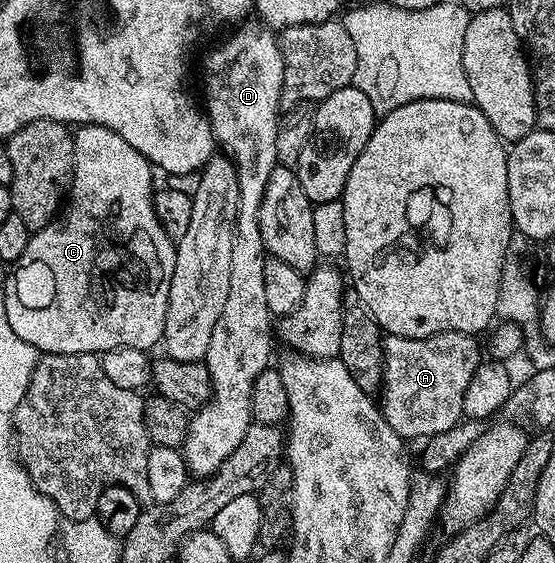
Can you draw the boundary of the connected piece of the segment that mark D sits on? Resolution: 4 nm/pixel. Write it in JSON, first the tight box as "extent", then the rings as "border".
{"extent":[182,23,284,479],"border":[[[253,23],[241,24],[239,28],[233,32],[237,33],[234,34],[229,41],[222,42],[204,61],[204,102],[202,101],[202,108],[208,121],[212,124],[212,133],[216,137],[219,148],[231,158],[231,161],[236,167],[240,202],[238,203],[236,237],[233,240],[233,251],[230,262],[229,295],[226,298],[226,305],[222,310],[222,315],[219,316],[218,323],[214,326],[214,333],[210,338],[210,345],[206,356],[206,364],[210,371],[210,379],[212,380],[212,400],[209,401],[208,404],[203,405],[200,409],[195,410],[194,416],[189,420],[188,434],[182,446],[182,454],[188,467],[189,474],[195,475],[200,479],[207,479],[211,477],[212,474],[216,473],[218,467],[222,463],[226,463],[228,456],[236,450],[240,443],[242,443],[242,439],[246,439],[248,429],[254,424],[252,420],[252,392],[254,391],[254,379],[258,379],[258,377],[262,375],[264,369],[269,368],[271,361],[268,360],[272,357],[272,337],[274,341],[274,318],[270,311],[270,307],[266,307],[266,250],[262,243],[262,231],[260,230],[260,208],[262,207],[262,197],[266,191],[266,183],[270,180],[270,173],[276,169],[278,164],[276,160],[276,144],[278,143],[278,123],[280,122],[280,114],[282,112],[280,96],[282,95],[282,83],[284,82],[284,56],[280,50],[277,34],[263,23],[252,24]]]}

